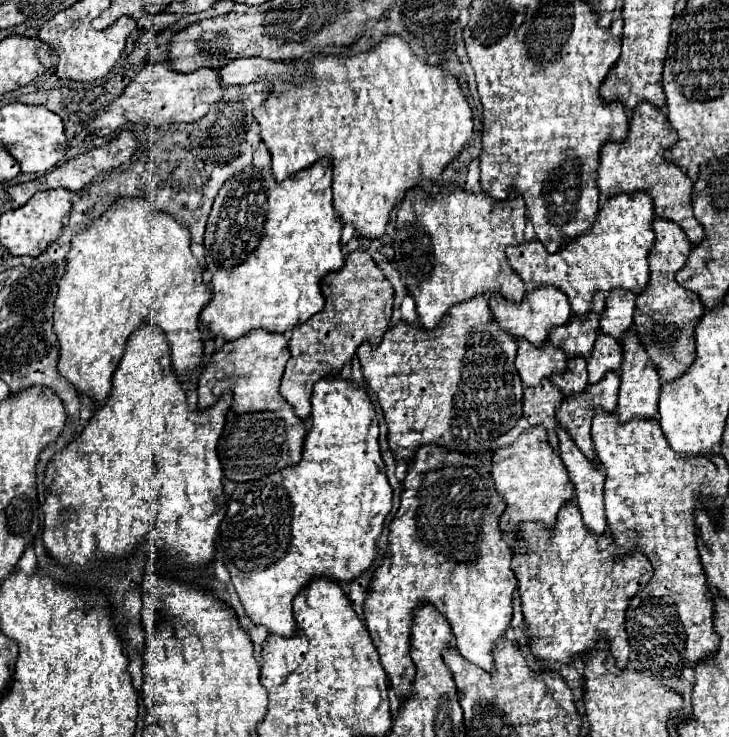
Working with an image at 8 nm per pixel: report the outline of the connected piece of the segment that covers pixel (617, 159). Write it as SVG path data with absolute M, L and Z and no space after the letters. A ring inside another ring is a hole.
M640 103L628 123L626 141L606 143L602 147L600 165L596 169L596 185L602 199L610 199L618 193L632 193L638 189L646 191L652 197L656 217L678 223L688 235L690 243L700 245L706 235L704 227L694 219L692 213L692 181L684 171L680 171L680 167L672 167L672 163L664 159L664 151L676 143L678 135L664 117L664 113L656 111L656 107L648 107L648 103Z

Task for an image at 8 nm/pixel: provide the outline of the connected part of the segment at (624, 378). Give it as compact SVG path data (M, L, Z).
M632 333L624 335L622 351L624 351L624 367L620 369L620 397L616 407L618 421L626 423L632 417L652 419L658 413L658 399L660 399L660 381L658 381L656 369L652 367L652 361L648 359L644 347L640 347L640 341L636 339L636 335Z

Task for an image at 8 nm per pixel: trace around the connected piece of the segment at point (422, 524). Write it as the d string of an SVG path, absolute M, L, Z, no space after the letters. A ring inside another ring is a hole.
M420 447L406 473L400 509L390 523L386 559L382 567L376 569L370 595L364 603L368 633L378 649L380 665L388 675L390 687L400 701L406 701L414 691L416 667L410 659L410 633L414 611L420 607L420 603L430 603L446 617L454 631L456 649L466 661L478 665L486 673L494 671L494 647L510 627L512 593L518 587L518 579L512 571L512 551L502 539L502 531L498 527L504 513L504 501L500 501L500 497L494 493L496 489L490 477L492 455L494 453L466 457L464 453L440 447Z

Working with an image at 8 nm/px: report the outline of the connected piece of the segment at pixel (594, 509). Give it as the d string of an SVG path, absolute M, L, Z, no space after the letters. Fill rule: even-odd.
M558 427L558 439L560 439L560 459L564 461L568 475L576 485L576 505L582 513L584 525L588 527L588 531L602 535L608 529L602 499L606 477L594 463L584 459L584 455L580 455L580 449L572 443L572 439L568 439L568 435L564 435L562 427Z

